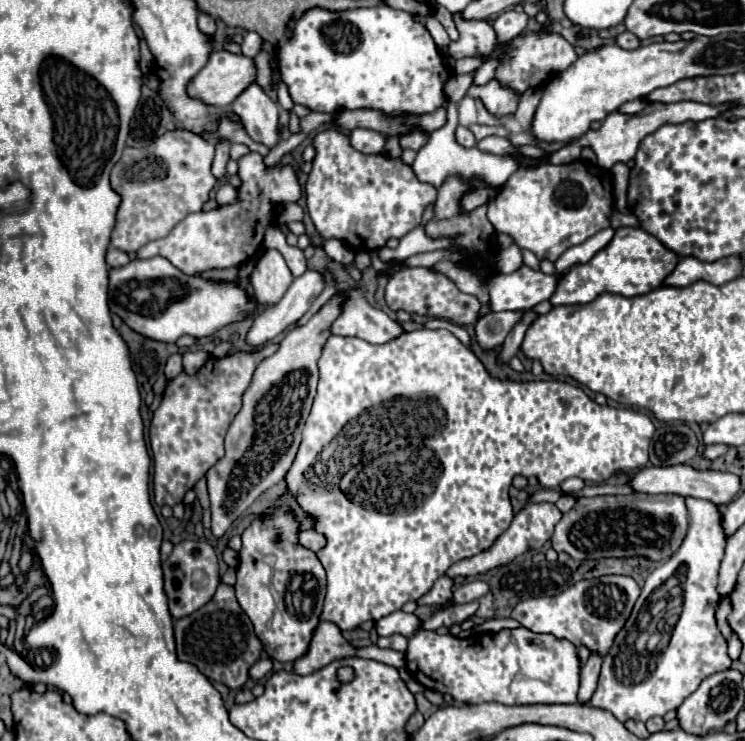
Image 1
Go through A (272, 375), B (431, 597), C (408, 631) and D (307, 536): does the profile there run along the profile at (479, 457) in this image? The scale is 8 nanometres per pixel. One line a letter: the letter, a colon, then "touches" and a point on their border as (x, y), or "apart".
A: touches (311, 406)
B: touches (430, 588)
C: touches (388, 614)
D: touches (323, 536)

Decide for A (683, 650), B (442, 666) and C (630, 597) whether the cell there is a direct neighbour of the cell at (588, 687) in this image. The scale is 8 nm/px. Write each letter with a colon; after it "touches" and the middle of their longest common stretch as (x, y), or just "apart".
A: touches (597, 680)
B: touches (578, 684)
C: touches (597, 654)

